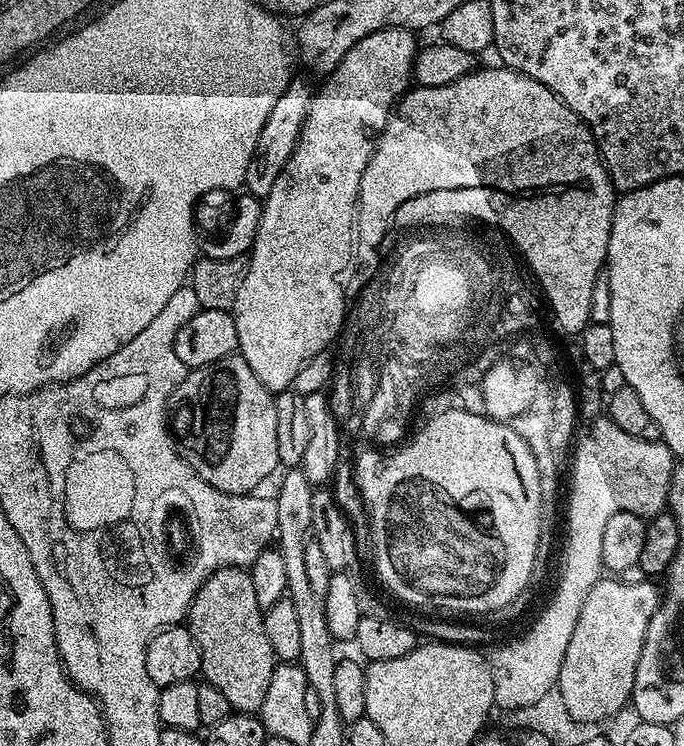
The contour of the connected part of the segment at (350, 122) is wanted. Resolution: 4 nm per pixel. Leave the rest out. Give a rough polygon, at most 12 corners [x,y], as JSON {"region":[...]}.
{"region":[[383,28],[263,197],[239,355],[273,394],[345,324],[362,174],[413,83]]}

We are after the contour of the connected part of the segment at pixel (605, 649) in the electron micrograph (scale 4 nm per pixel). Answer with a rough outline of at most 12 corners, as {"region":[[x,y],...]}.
{"region":[[601,578],[570,634],[558,685],[570,717],[631,701],[662,599],[648,578]]}

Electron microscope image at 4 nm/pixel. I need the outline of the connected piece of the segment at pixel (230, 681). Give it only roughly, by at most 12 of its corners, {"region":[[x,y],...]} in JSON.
{"region":[[222,568],[186,617],[201,675],[257,713],[276,659],[252,575]]}

